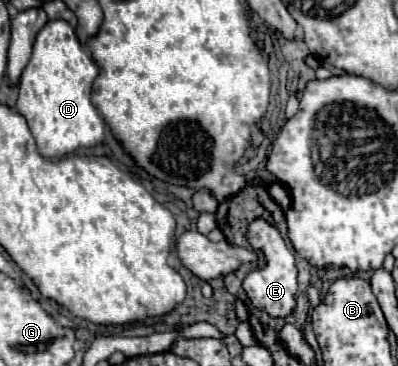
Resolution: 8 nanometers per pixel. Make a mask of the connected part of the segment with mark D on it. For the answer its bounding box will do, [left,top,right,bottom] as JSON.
[17,20,105,158]

